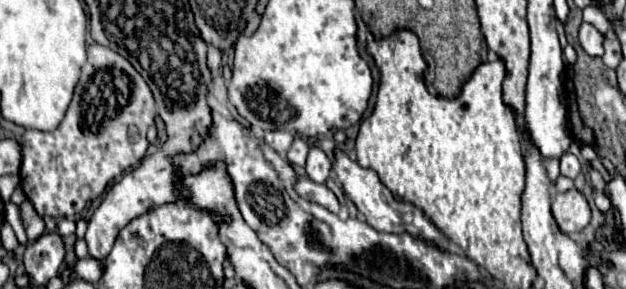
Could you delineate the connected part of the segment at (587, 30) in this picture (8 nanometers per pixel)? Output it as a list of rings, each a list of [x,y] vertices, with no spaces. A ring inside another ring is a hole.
[[[581,23],[579,27],[579,43],[585,49],[585,53],[593,57],[603,55],[603,35],[589,23]]]

